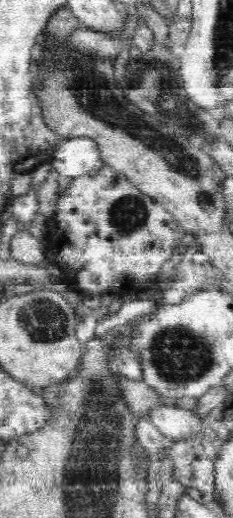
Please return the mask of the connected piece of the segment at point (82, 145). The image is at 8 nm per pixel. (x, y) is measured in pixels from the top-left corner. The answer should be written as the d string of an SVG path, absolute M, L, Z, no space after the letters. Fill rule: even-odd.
M86 137L64 139L51 158L52 167L59 175L75 178L94 172L95 162L100 158L97 144Z

